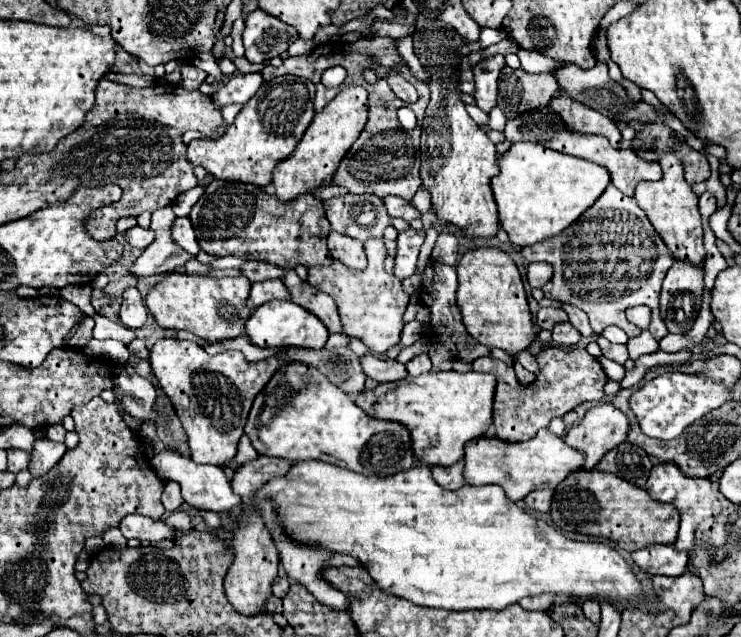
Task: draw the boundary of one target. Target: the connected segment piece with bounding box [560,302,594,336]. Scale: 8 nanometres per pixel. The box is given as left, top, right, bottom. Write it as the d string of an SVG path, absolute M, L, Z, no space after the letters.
M562 302L560 306L562 306L562 310L568 314L570 324L572 324L574 328L578 328L582 336L592 336L592 334L594 334L592 328L590 328L590 324L588 324L588 316L586 316L580 308L576 308L574 304L568 304L568 302Z

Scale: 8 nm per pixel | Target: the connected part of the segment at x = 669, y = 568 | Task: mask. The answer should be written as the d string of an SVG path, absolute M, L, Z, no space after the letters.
M650 544L636 552L632 552L634 562L644 568L648 574L664 574L664 576L680 576L686 572L688 552L678 552L670 544Z

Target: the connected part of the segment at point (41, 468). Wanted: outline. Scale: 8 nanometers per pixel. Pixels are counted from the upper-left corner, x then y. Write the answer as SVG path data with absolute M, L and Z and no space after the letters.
M38 438L34 444L34 452L30 456L30 466L28 466L30 474L34 478L44 476L48 470L52 470L60 462L64 452L66 452L64 444L58 444L46 438Z

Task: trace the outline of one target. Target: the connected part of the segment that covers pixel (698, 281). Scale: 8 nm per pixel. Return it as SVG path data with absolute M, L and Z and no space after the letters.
M676 260L668 270L662 296L660 314L668 332L686 332L692 328L704 294L704 268Z

